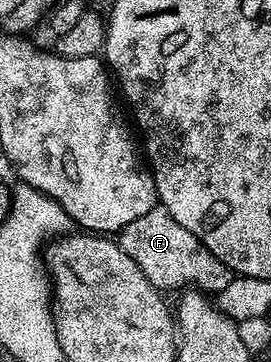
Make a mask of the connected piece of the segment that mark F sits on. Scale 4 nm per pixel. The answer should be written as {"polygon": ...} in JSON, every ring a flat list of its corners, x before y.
{"polygon":[[161,206,148,210,148,214,136,218,136,222,128,222,128,226,117,233,116,244,121,255,123,252,142,271,146,279,143,281,152,288,182,290,193,286,199,292,217,294,232,279,228,265,220,262,220,258,216,258,216,254,192,234,192,230,184,230,184,226,180,226,180,222,176,222,176,218]]}

